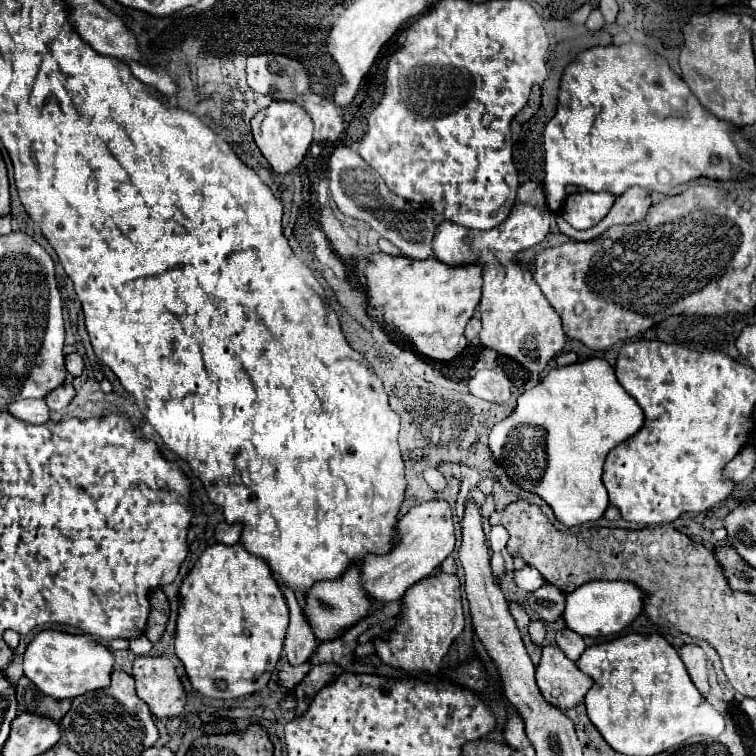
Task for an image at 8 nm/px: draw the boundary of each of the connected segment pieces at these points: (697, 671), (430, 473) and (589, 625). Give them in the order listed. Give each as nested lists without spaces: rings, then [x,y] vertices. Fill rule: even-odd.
[[[684,645],[680,647],[680,657],[694,681],[694,685],[698,687],[698,691],[702,695],[708,695],[708,669],[706,669],[706,653],[698,647],[698,645]]]
[[[426,467],[424,479],[426,479],[426,483],[430,485],[430,489],[434,489],[434,491],[444,491],[444,489],[446,489],[446,479],[444,479],[444,475],[442,475],[438,469],[434,469],[434,467]]]
[[[590,581],[566,597],[568,601],[562,619],[570,631],[582,637],[608,637],[620,633],[630,625],[630,621],[634,621],[634,617],[640,615],[640,601],[644,601],[644,593],[640,593],[636,585],[628,585],[628,581]]]

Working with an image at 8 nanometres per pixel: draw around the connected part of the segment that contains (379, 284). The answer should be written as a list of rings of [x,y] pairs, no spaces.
[[[382,251],[370,253],[366,263],[366,281],[368,281],[368,315],[372,321],[380,323],[382,327],[392,327],[404,337],[408,337],[414,349],[430,359],[436,361],[450,361],[466,347],[464,327],[468,319],[474,315],[474,309],[480,301],[480,287],[482,287],[482,269],[478,265],[444,265],[438,259],[412,259],[406,255],[388,255]]]

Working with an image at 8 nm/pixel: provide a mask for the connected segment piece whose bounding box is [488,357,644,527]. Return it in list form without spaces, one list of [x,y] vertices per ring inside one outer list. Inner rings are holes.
[[[586,359],[582,363],[572,363],[572,365],[566,365],[566,367],[554,367],[548,371],[548,375],[532,389],[524,391],[520,397],[518,397],[518,403],[514,407],[514,411],[504,419],[504,421],[498,421],[492,429],[490,429],[490,435],[488,435],[488,453],[496,459],[496,461],[502,461],[504,465],[504,471],[508,473],[508,477],[512,479],[512,483],[516,483],[518,487],[522,487],[524,491],[530,491],[530,493],[536,493],[538,497],[542,497],[554,511],[556,519],[564,525],[564,527],[576,527],[576,525],[582,525],[582,523],[588,523],[588,521],[596,521],[604,515],[606,507],[608,507],[608,493],[606,493],[606,487],[602,483],[602,469],[604,469],[604,461],[606,461],[606,455],[608,451],[616,445],[616,443],[622,443],[624,439],[632,437],[644,423],[644,413],[640,409],[640,405],[634,401],[632,395],[626,393],[624,387],[618,385],[618,379],[614,375],[614,367],[608,365],[606,359]],[[532,427],[542,427],[546,429],[546,439],[544,439],[544,447],[538,449],[538,443],[532,441]]]

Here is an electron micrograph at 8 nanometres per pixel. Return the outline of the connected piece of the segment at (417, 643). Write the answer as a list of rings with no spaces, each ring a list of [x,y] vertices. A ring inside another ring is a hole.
[[[436,573],[432,577],[420,579],[412,585],[404,597],[396,625],[384,631],[380,637],[372,639],[376,653],[386,665],[402,667],[406,671],[428,671],[436,673],[442,657],[448,653],[450,643],[464,629],[464,615],[460,603],[460,583],[456,575]]]

